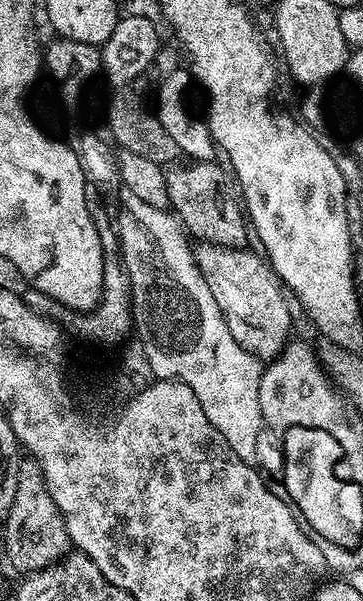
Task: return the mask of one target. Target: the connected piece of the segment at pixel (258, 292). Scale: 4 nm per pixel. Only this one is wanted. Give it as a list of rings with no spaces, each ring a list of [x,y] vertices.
[[[208,242],[196,243],[193,248],[195,265],[201,270],[213,298],[219,304],[233,338],[237,338],[241,347],[258,356],[260,361],[270,362],[289,343],[292,335],[291,308],[287,305],[285,289],[270,263],[258,251],[247,250],[243,246],[226,248]]]

